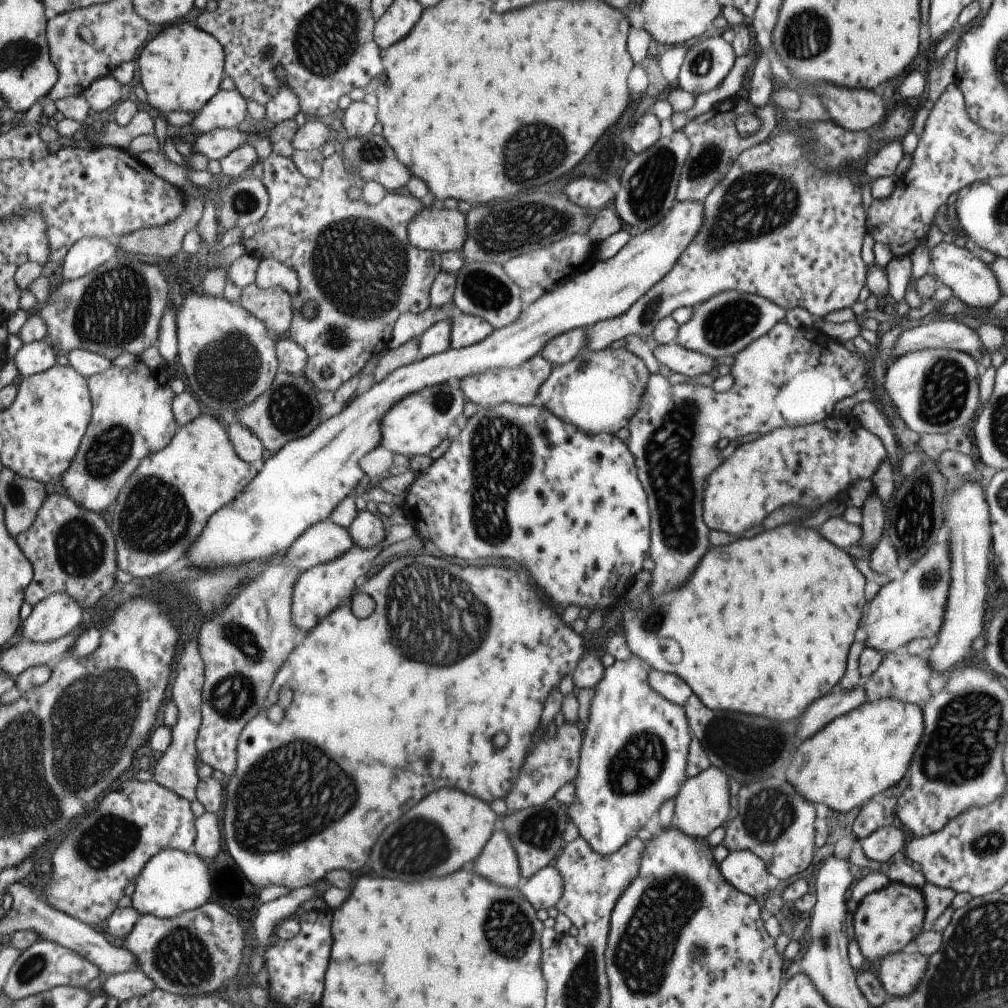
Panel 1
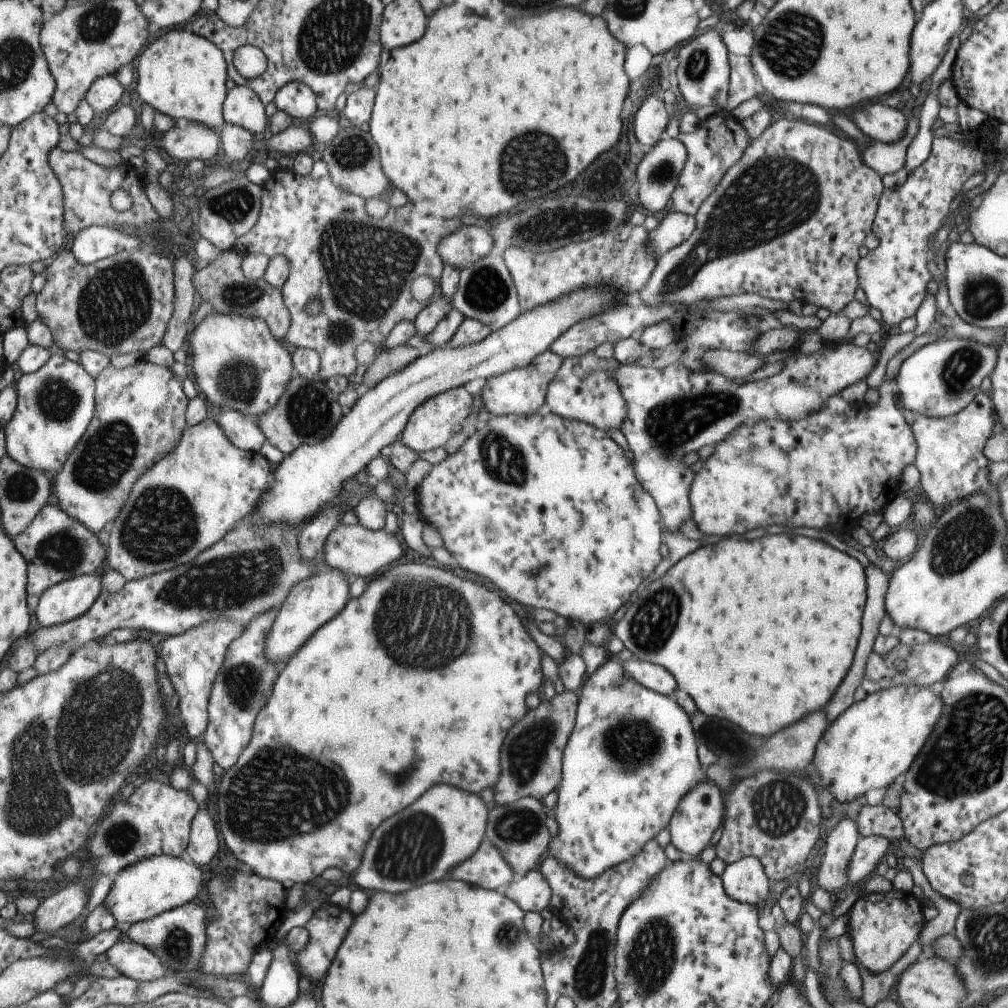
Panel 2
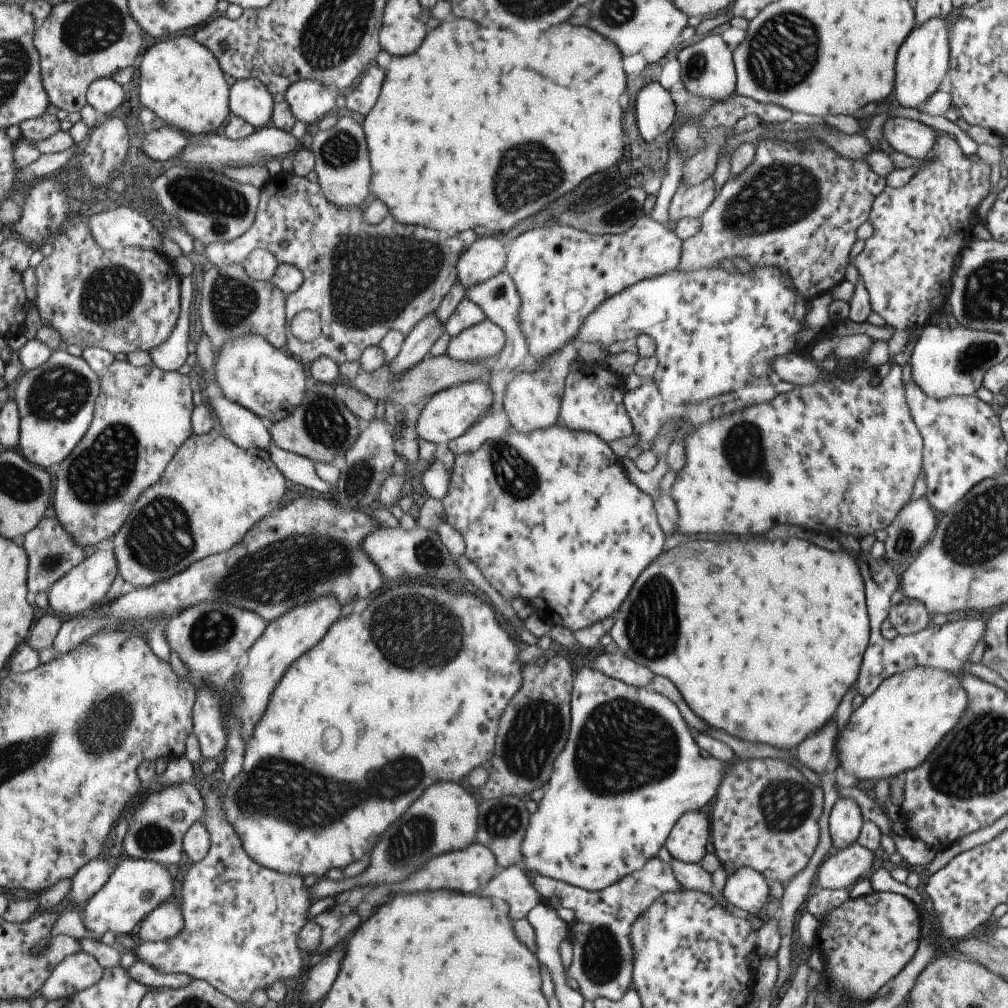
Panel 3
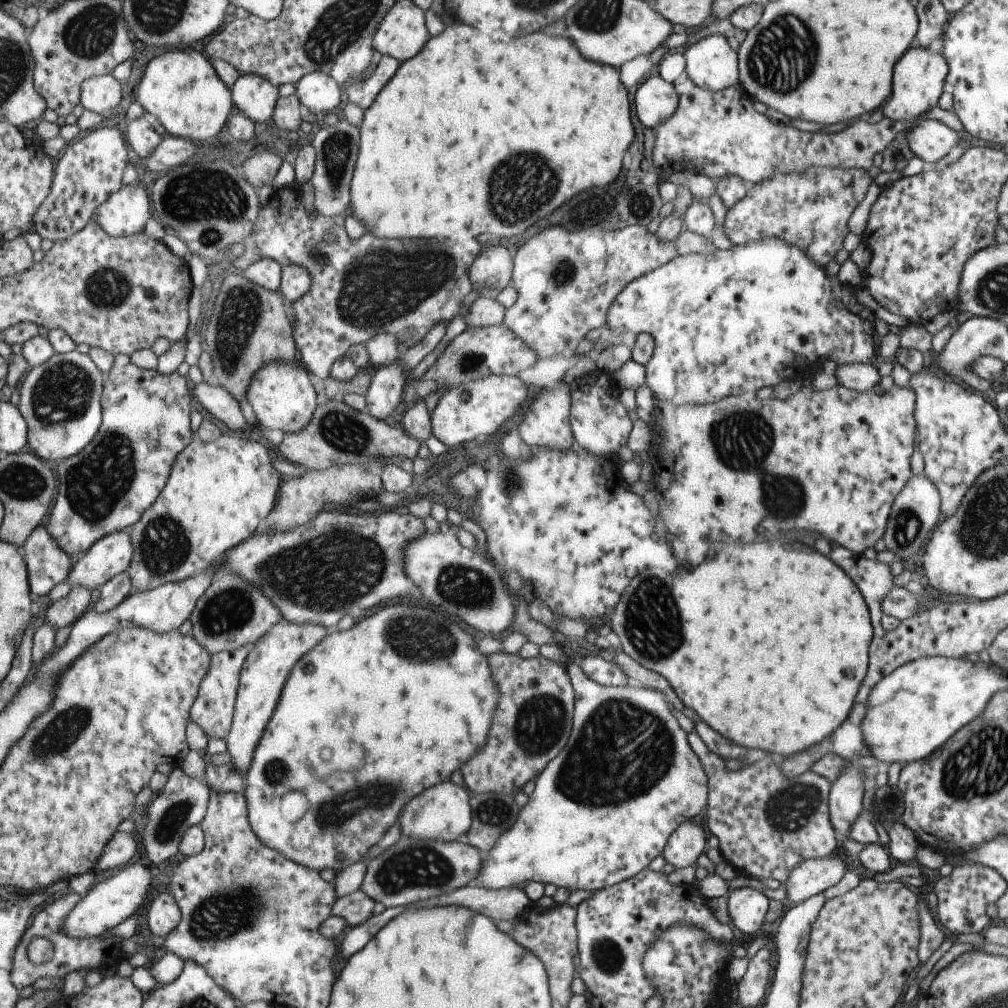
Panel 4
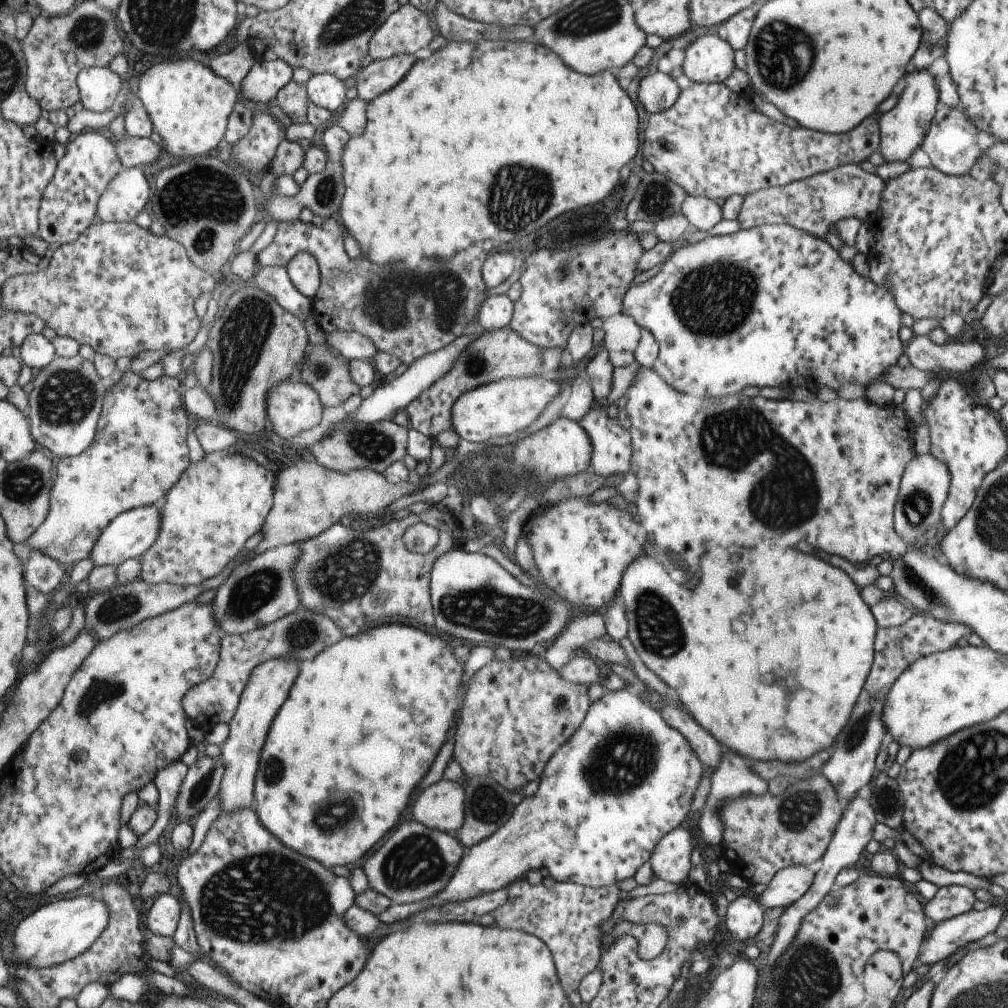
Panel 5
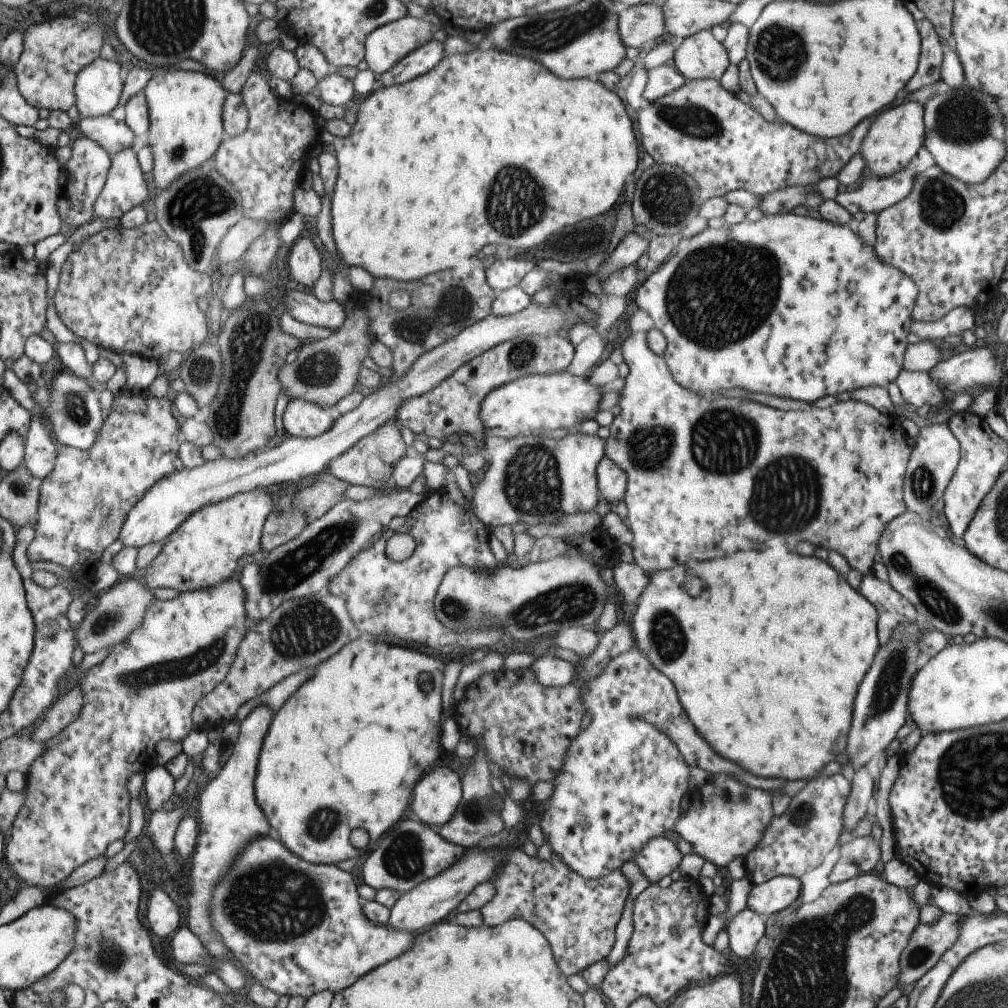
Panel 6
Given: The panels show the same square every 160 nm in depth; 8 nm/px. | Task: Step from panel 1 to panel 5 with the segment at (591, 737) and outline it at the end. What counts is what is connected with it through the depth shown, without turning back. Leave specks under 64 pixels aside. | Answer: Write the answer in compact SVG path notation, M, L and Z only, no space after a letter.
M603 689L601 697L588 704L585 716L579 723L579 726L548 758L537 780L536 791L531 796L522 796L519 804L513 807L512 813L505 824L497 827L497 830L494 830L493 834L490 834L487 838L480 840L477 844L464 851L449 882L446 882L446 885L429 899L421 903L391 904L389 908L377 915L377 918L385 923L401 922L406 920L409 915L421 909L426 909L431 905L441 906L446 902L464 901L468 898L506 888L509 884L523 878L527 871L539 871L543 873L543 870L547 870L548 875L557 883L575 883L576 885L597 888L608 887L621 880L625 880L625 878L630 878L643 863L648 862L655 845L661 840L661 837L664 837L670 830L679 827L679 824L685 820L685 816L687 816L687 812L691 808L691 798L693 798L693 792L697 788L701 774L702 764L699 762L697 755L692 751L685 737L662 719L659 711L649 708L647 704L643 704L638 696L631 695L626 689L614 691Z

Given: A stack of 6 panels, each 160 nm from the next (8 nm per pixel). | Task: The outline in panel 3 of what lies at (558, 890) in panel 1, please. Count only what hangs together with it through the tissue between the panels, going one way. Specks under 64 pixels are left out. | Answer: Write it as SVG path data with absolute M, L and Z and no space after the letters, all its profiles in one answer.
M521 865L501 869L499 874L489 879L475 895L498 898L506 902L512 921L525 917L536 904L543 902L542 896L530 881L529 874Z

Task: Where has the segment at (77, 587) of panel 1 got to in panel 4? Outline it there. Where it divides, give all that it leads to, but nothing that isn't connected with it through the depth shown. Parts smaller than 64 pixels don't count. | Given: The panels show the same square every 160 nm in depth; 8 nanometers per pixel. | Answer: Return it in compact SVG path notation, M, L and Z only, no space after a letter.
M47 526L35 529L25 541L23 555L29 563L29 580L33 592L47 596L55 584L68 580L74 567Z

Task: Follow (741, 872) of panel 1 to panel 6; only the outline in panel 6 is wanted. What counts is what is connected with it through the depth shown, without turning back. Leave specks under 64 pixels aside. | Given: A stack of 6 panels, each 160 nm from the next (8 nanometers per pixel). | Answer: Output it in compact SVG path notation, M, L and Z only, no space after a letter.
M747 907L735 914L726 928L729 950L739 958L748 957L763 936L764 921L763 916Z

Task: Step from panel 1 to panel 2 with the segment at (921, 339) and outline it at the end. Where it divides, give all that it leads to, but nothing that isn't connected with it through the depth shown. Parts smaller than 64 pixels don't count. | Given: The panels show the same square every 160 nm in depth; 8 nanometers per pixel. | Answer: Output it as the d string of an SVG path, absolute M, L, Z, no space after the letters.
M824 341L821 347L816 352L811 352L808 354L801 353L799 348L790 348L790 353L788 356L782 360L783 367L779 372L769 376L767 378L763 378L757 381L753 381L750 383L743 383L732 381L731 379L725 378L721 375L715 375L713 373L706 373L703 371L700 373L699 371L690 371L686 369L681 362L677 360L673 360L669 362L669 364L665 365L658 369L657 367L642 367L639 365L619 365L618 369L614 372L612 376L613 379L616 379L616 383L622 397L626 402L627 412L625 413L625 418L621 421L620 424L620 432L625 437L627 441L627 446L629 447L629 455L630 460L632 462L632 467L637 477L637 480L641 483L641 486L650 494L650 497L655 501L656 507L658 508L660 514L660 522L661 527L664 532L668 532L669 534L673 534L673 536L683 537L679 532L679 524L681 522L685 522L685 520L689 520L692 518L692 510L690 509L689 495L688 490L690 484L693 482L695 474L683 463L683 456L685 454L691 452L692 450L697 451L700 446L703 446L705 443L717 443L719 440L724 439L730 432L733 432L735 427L739 425L751 425L756 423L758 420L763 419L781 419L782 421L800 421L809 415L815 414L819 409L823 409L822 407L825 404L825 401L828 398L834 397L835 395L839 395L839 392L843 390L843 388L847 388L847 386L851 386L851 384L855 384L855 382L859 382L860 378L866 378L866 376L871 372L871 370L875 367L877 363L877 359L879 358L879 350L883 347L884 344L878 344L877 346L865 346L858 347L855 346L852 342L844 343L842 345L834 345L831 341Z

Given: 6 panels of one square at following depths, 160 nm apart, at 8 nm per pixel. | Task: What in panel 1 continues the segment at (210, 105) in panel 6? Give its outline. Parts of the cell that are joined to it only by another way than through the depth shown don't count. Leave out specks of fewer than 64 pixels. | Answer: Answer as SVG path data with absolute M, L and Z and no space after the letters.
M184 20L154 34L152 40L141 49L137 61L146 103L163 116L177 109L197 114L220 89L219 83L224 77L221 45L200 27L191 26Z

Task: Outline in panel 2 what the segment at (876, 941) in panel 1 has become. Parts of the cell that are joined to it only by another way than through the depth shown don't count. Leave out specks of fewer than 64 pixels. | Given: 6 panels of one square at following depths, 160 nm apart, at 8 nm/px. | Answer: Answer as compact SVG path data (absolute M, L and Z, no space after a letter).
M891 889L884 893L857 897L848 910L846 933L849 935L855 958L869 972L878 973L891 966L915 942L923 926L923 906L911 892Z

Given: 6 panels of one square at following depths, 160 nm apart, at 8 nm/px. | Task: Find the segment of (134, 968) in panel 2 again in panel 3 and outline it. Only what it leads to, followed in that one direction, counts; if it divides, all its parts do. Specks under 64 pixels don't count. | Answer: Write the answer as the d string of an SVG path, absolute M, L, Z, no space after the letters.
M196 773L196 778L198 782L198 789L202 790L205 799L205 818L203 819L203 824L207 829L209 835L209 848L207 854L198 861L190 862L189 869L185 872L181 882L181 903L180 911L183 917L183 928L174 936L172 939L167 939L166 941L141 941L140 945L133 952L135 960L141 961L146 964L147 967L151 967L160 973L173 973L173 974L188 974L193 979L201 979L208 982L215 990L220 991L221 994L227 995L232 998L238 1004L250 1000L251 994L256 988L262 988L265 990L269 983L275 981L285 981L287 978L297 978L301 974L301 970L306 970L309 967L314 957L306 957L300 954L300 950L296 945L296 934L297 931L304 925L305 912L307 908L313 903L312 897L310 896L310 891L308 887L303 886L302 877L299 875L287 875L277 874L277 872L271 872L271 870L265 870L261 866L257 866L256 862L253 862L252 858L249 858L248 854L245 854L243 847L240 844L240 840L237 838L235 831L232 826L226 821L224 817L224 810L222 809L222 795L221 802L219 803L219 792L217 792L214 783L210 782L208 779L202 780L202 776Z

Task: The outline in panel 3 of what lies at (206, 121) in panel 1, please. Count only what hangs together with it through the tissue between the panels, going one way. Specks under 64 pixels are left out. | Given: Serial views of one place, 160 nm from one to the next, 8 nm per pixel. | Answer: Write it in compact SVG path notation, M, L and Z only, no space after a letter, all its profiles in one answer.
M257 79L238 80L228 88L229 112L253 128L269 122L273 105L269 91Z

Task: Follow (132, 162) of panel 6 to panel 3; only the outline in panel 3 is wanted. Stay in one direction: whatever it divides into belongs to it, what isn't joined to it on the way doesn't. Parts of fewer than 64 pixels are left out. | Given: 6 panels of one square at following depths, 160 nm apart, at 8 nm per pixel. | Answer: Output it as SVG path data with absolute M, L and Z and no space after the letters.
M121 205L114 210L101 212L89 219L93 238L105 251L125 247L141 247L148 251L162 252L162 238L141 212Z

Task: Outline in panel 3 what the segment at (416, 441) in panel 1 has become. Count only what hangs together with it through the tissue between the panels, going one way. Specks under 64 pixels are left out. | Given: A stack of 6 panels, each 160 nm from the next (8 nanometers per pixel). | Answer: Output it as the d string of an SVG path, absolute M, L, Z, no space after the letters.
M471 380L445 387L432 394L429 402L423 406L414 426L414 435L425 442L452 445L454 438L464 434L483 416L491 401L492 394L485 380Z

